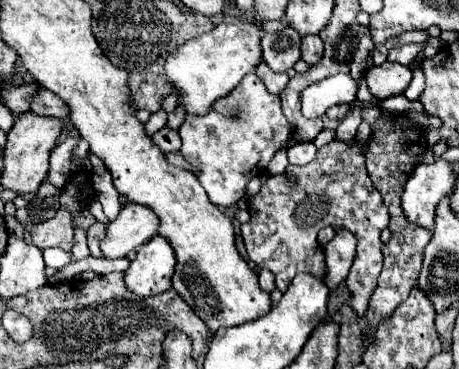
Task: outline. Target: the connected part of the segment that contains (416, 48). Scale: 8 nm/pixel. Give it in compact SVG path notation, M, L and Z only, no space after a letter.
M399 44L399 46L393 46L389 50L389 60L393 62L403 62L403 64L411 64L419 52L423 50L423 44Z

